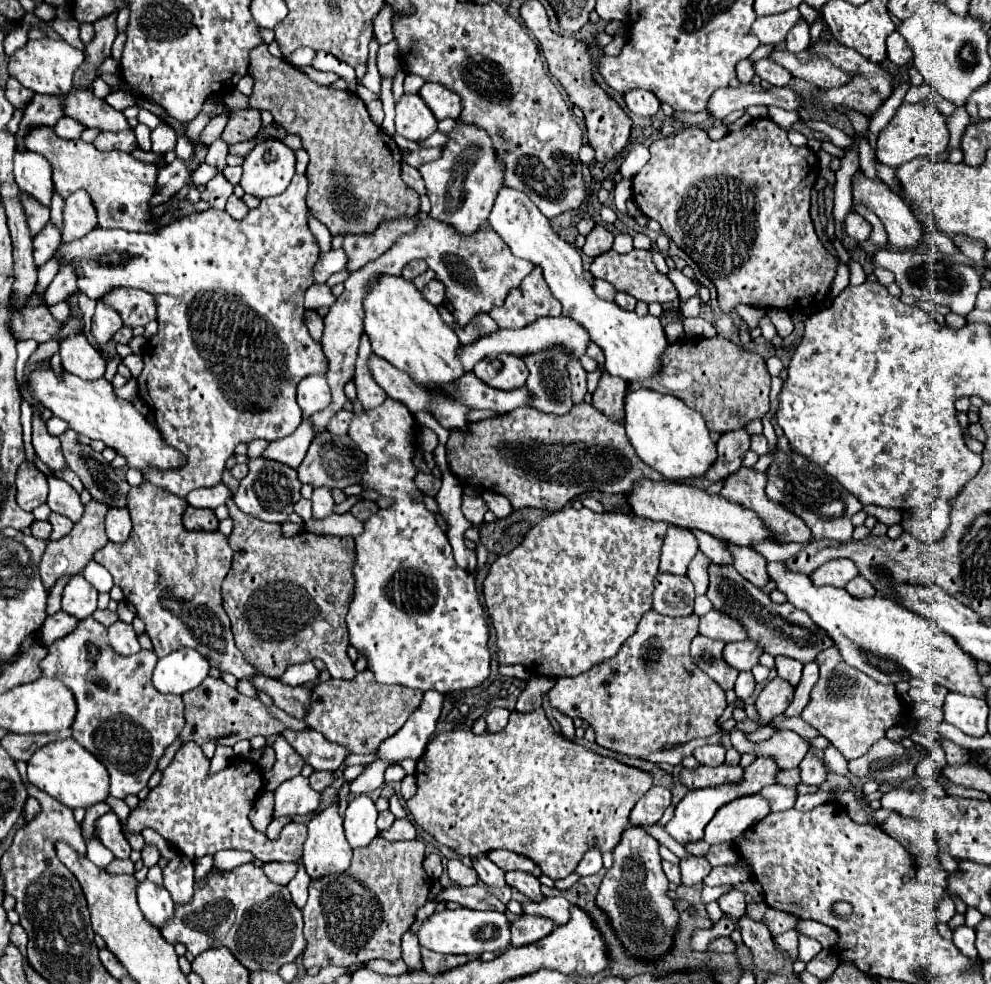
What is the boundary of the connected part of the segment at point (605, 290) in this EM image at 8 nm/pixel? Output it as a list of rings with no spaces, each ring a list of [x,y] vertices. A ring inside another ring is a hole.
[[[592,280],[592,288],[594,288],[596,296],[602,300],[614,300],[614,296],[616,296],[616,288],[610,286],[610,282],[606,282],[606,280]]]

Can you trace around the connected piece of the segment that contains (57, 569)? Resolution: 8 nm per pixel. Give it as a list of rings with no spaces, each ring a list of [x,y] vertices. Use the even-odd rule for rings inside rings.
[[[90,500],[84,506],[84,514],[82,514],[81,519],[74,524],[68,535],[63,537],[62,540],[56,540],[56,542],[54,540],[48,540],[46,550],[44,550],[44,556],[42,556],[42,562],[40,562],[40,576],[42,576],[42,582],[44,582],[46,590],[50,590],[60,576],[78,574],[80,570],[84,570],[86,562],[90,558],[93,558],[94,552],[108,542],[104,520],[106,512],[108,512],[108,506],[104,506],[102,502]],[[73,564],[78,564],[78,566],[73,566]],[[73,568],[76,568],[76,570],[73,570]]]

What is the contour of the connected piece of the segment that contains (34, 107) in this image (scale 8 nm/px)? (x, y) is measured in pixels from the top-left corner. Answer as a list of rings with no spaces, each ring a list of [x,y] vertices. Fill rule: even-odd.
[[[34,94],[32,102],[24,110],[24,118],[22,118],[20,130],[16,134],[18,150],[24,150],[22,136],[26,134],[28,128],[34,128],[34,126],[54,126],[64,116],[64,98],[66,98],[66,94],[62,94],[62,96]]]

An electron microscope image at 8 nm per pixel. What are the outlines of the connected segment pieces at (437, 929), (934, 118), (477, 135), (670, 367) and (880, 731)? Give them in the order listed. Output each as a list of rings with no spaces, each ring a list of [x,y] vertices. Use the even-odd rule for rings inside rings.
[[[444,908],[436,910],[418,930],[420,946],[438,954],[482,954],[482,952],[506,952],[510,946],[508,918],[496,910],[468,910],[468,908]]]
[[[904,102],[896,110],[890,124],[880,132],[876,158],[890,168],[898,168],[900,164],[906,164],[914,158],[922,158],[922,156],[932,158],[936,154],[942,154],[948,146],[948,138],[950,138],[950,132],[946,128],[946,116],[942,112],[930,110],[930,104],[926,102],[918,102],[918,104]]]
[[[452,118],[438,122],[438,130],[450,134],[444,154],[442,158],[420,166],[420,174],[426,182],[426,194],[432,202],[430,216],[434,220],[450,222],[458,234],[474,234],[482,224],[488,222],[494,198],[504,186],[502,164],[496,162],[496,152],[490,136],[484,130],[476,126],[458,126]]]
[[[716,336],[698,340],[680,340],[668,346],[664,354],[662,370],[654,378],[642,384],[630,384],[636,388],[650,388],[660,394],[672,394],[686,402],[690,408],[700,410],[711,431],[724,432],[741,429],[750,420],[764,418],[770,410],[770,374],[760,354],[740,348],[736,342]]]
[[[835,647],[816,657],[819,679],[812,690],[812,700],[802,710],[802,718],[828,738],[846,760],[854,760],[870,750],[870,746],[884,736],[884,732],[904,716],[904,704],[898,700],[896,686],[872,682],[864,672],[848,666]]]

